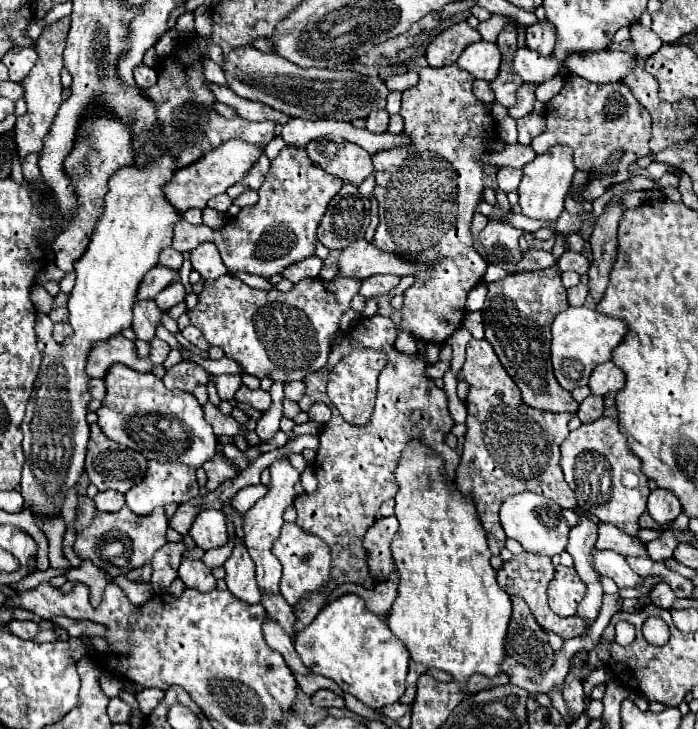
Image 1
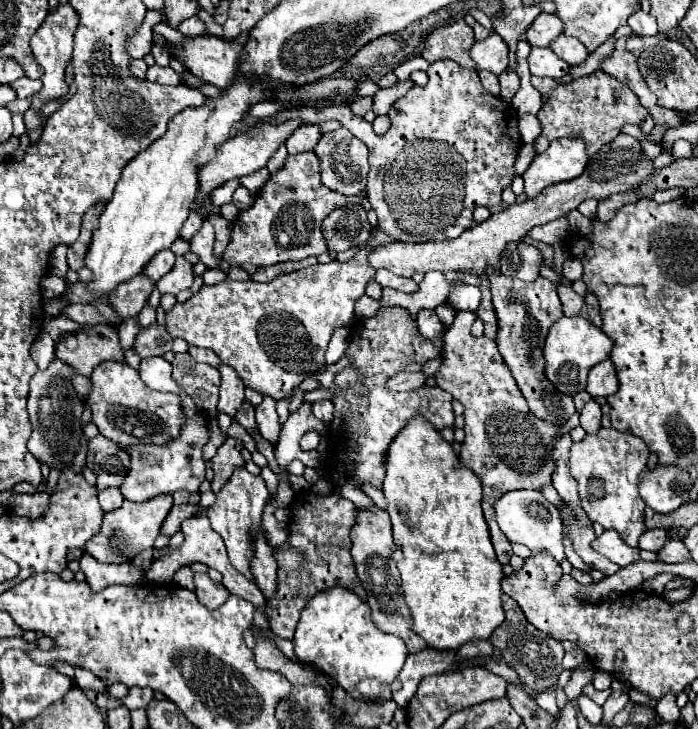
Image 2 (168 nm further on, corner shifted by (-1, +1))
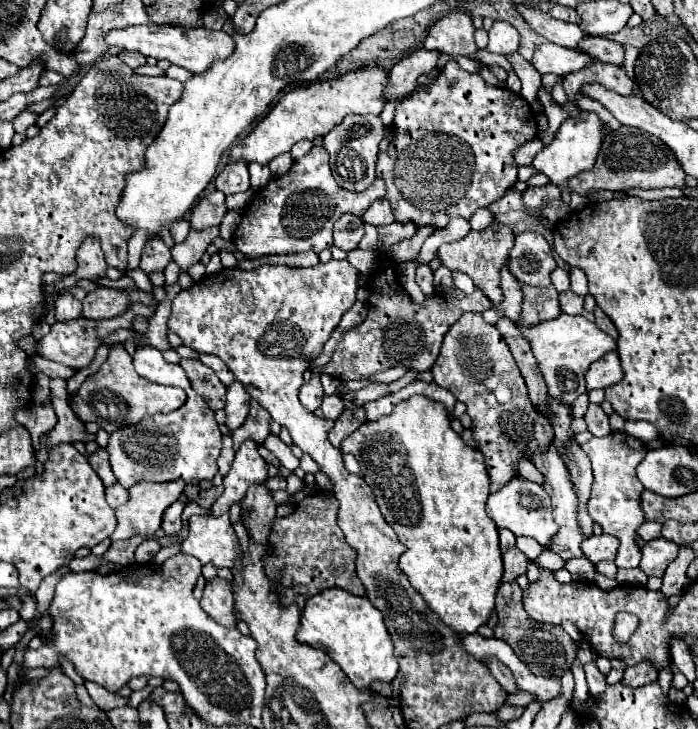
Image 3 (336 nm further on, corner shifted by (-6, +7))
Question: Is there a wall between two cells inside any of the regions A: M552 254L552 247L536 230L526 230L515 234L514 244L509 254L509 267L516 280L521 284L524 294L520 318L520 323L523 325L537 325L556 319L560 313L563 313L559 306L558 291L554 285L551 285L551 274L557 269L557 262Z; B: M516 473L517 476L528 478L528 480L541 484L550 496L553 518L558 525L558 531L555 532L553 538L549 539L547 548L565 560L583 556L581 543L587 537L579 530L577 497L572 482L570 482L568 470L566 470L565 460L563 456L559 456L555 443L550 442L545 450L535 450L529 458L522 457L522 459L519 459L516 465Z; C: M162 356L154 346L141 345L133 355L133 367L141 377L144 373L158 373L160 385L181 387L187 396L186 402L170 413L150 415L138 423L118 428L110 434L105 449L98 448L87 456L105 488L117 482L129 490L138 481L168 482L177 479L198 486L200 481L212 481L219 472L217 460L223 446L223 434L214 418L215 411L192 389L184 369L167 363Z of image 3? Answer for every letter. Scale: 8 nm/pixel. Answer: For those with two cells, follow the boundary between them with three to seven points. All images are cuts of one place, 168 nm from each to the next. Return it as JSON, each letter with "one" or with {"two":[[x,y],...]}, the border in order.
{"A":{"two":[[521,284],[540,287],[550,285]]},"B":{"two":[[529,458],[542,476],[541,484]]},"C":{"two":[[105,448],[110,470],[116,481]]}}

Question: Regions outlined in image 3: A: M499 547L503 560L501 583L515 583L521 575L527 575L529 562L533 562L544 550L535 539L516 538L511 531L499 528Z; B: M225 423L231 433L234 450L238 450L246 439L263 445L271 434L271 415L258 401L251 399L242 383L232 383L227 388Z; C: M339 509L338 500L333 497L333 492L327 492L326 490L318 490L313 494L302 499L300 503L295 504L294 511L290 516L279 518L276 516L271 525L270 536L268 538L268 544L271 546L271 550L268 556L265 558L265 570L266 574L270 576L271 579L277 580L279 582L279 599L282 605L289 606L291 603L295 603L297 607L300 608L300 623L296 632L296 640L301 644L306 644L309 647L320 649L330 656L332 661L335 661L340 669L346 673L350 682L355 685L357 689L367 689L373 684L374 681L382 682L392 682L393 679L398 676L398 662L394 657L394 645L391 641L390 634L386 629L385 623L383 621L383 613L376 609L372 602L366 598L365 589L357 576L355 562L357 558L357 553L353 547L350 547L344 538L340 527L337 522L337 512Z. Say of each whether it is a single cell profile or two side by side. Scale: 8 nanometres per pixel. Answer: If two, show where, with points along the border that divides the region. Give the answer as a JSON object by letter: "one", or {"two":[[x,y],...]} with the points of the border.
{"A":{"two":[[517,538],[514,541],[515,546],[529,561]]},"B":{"two":[[251,399],[247,417],[232,434]]},"C":{"two":[[364,596],[351,594],[339,587],[326,588],[310,596],[305,601],[302,612]]}}

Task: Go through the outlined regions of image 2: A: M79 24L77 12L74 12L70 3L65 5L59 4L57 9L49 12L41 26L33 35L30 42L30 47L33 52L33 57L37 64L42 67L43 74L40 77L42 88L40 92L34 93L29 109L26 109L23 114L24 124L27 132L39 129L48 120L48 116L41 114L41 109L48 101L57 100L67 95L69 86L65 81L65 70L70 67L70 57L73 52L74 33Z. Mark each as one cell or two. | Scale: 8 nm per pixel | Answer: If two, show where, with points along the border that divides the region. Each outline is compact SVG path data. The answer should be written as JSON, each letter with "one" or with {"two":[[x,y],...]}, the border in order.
{"A":"one"}

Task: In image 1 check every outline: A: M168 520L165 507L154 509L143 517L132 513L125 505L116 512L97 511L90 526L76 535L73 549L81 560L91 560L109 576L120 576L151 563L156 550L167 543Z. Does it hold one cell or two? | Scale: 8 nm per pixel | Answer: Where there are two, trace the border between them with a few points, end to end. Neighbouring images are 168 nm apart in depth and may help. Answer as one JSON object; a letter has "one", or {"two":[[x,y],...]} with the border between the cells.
{"A":"one"}

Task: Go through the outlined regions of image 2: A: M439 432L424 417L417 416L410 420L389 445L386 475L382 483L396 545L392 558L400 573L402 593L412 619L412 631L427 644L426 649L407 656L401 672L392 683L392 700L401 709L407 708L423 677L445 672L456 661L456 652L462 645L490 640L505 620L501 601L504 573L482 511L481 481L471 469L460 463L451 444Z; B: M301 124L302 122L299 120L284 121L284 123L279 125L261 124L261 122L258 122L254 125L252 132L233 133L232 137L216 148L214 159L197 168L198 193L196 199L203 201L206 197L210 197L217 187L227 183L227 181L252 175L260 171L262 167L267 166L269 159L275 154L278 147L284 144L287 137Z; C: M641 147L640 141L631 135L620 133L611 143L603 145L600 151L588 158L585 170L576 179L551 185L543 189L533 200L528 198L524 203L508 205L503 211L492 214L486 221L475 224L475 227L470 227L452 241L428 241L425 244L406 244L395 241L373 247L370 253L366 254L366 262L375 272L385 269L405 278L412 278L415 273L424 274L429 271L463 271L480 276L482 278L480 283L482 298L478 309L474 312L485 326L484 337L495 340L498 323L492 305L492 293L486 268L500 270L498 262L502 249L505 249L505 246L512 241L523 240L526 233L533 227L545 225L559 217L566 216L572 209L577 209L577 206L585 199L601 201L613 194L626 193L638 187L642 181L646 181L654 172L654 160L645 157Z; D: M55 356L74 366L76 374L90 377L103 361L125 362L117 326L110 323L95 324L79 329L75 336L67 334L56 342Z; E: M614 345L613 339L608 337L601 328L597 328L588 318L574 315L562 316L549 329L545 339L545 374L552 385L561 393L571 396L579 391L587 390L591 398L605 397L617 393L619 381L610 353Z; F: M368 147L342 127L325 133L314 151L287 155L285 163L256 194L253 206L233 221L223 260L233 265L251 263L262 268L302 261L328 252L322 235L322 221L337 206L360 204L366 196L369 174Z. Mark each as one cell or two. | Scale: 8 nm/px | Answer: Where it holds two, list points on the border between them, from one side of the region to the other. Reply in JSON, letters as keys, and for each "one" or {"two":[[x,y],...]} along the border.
{"A":{"two":[[427,648],[430,647],[436,651],[455,652]]},"B":"one","C":"one","D":"one","E":{"two":[[609,358],[607,357],[597,362],[588,371],[585,389]]},"F":{"two":[[314,151],[319,162],[320,179],[327,186],[345,195],[355,195],[365,190]]}}

